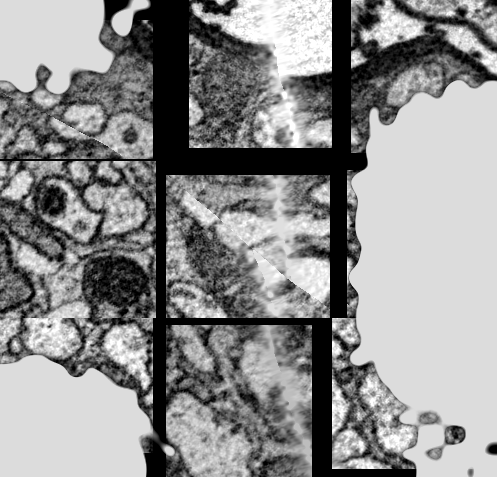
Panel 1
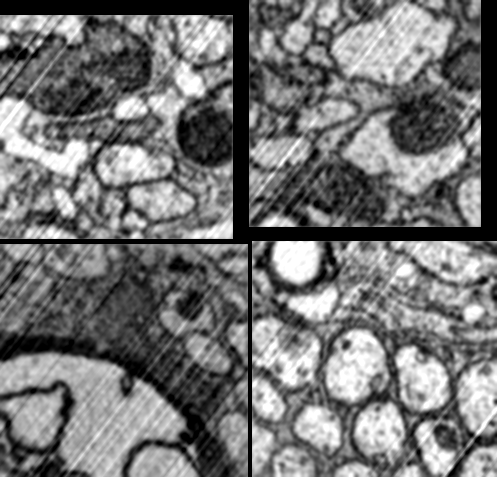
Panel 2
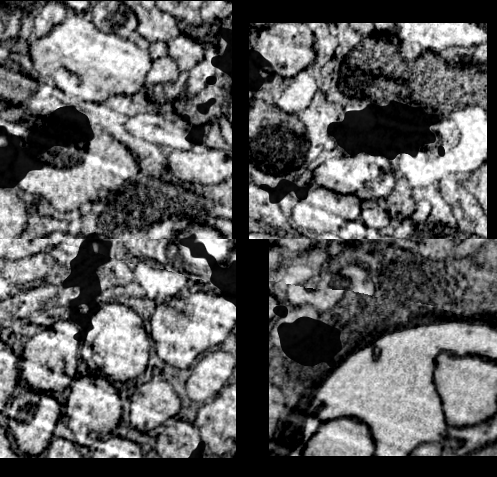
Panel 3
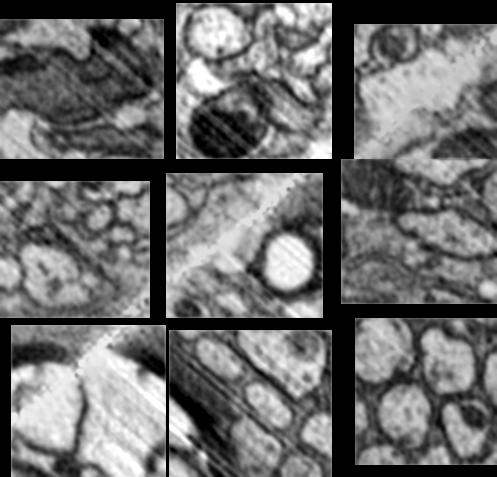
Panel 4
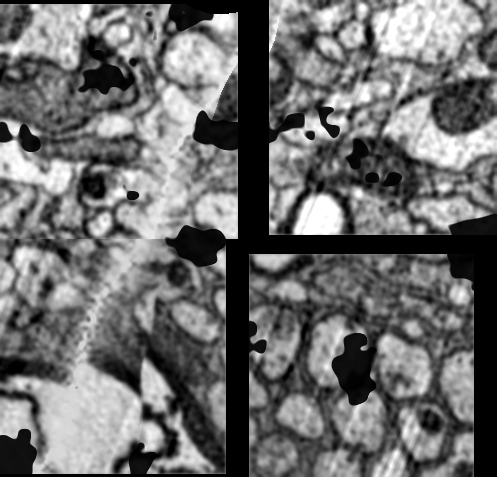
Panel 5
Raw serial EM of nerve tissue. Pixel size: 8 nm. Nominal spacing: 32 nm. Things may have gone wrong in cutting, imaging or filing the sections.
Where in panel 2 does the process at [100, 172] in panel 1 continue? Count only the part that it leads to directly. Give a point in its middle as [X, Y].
[132, 220]

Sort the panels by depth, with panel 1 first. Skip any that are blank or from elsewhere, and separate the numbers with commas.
1, 5, 4, 3, 2

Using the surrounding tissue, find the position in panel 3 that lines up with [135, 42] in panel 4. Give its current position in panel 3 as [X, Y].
[356, 42]

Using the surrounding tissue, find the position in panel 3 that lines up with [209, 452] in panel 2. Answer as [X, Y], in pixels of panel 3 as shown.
[293, 423]

